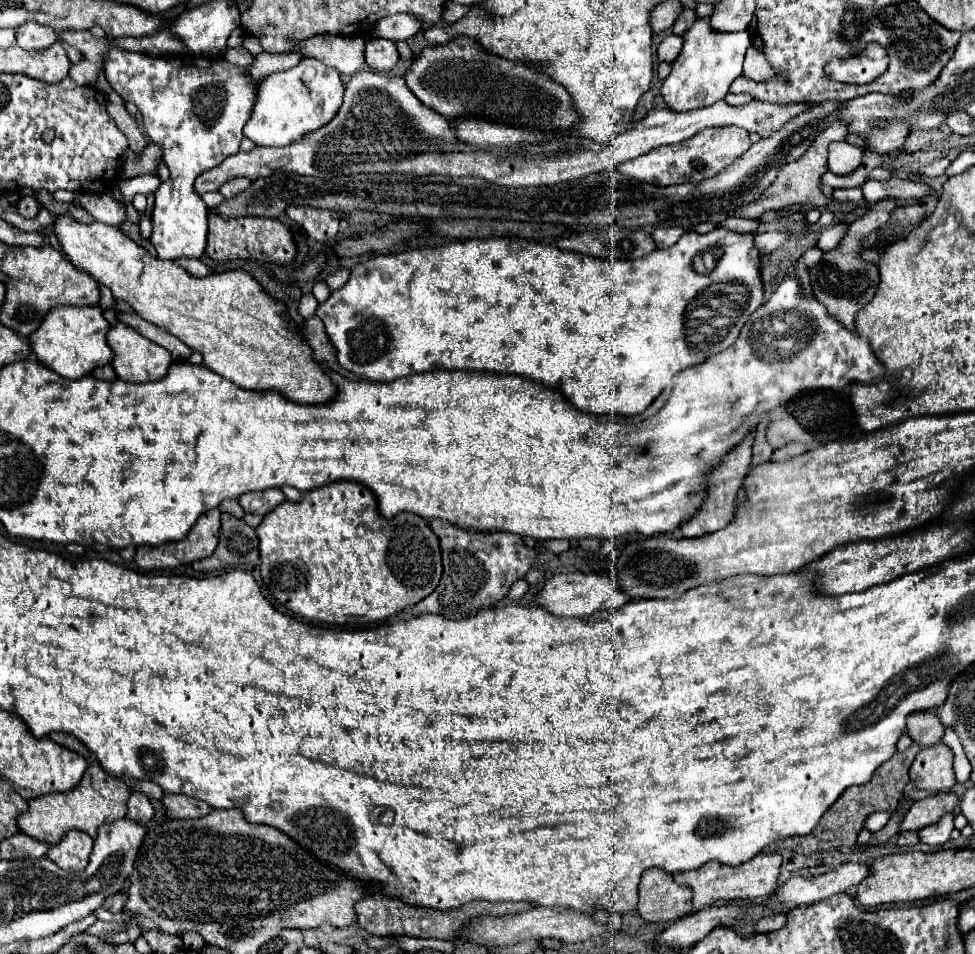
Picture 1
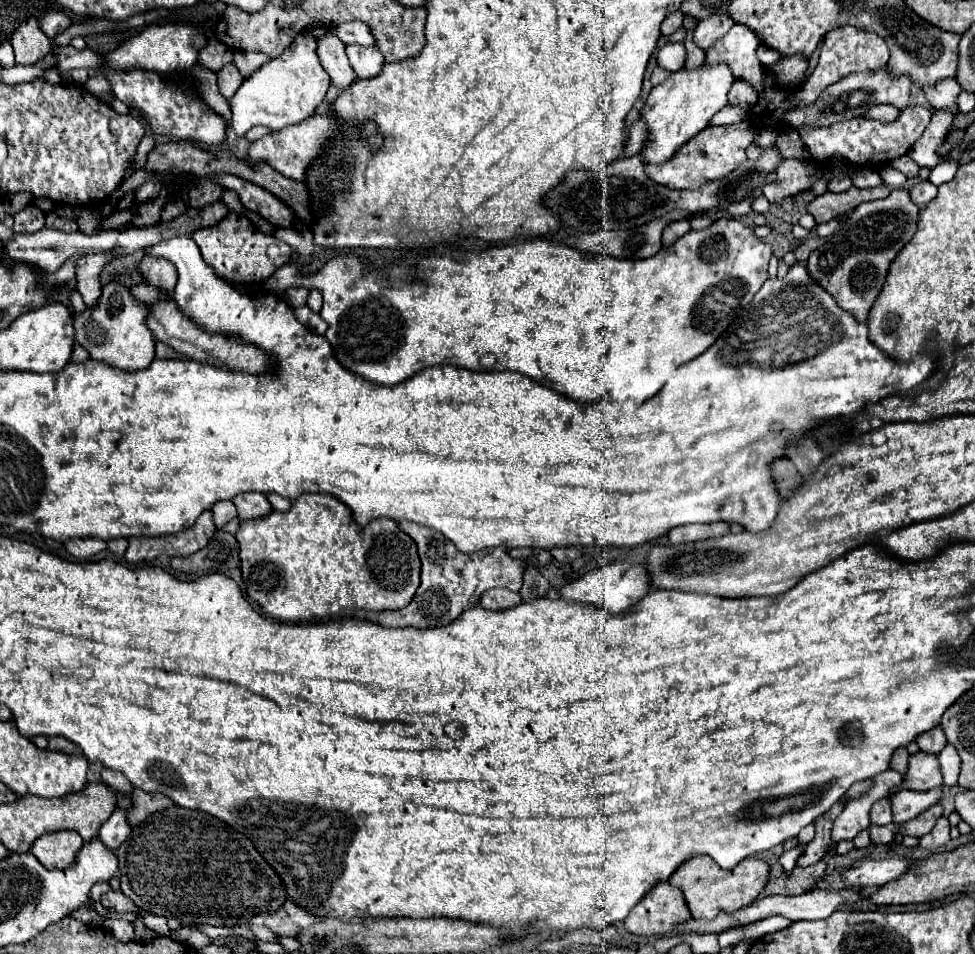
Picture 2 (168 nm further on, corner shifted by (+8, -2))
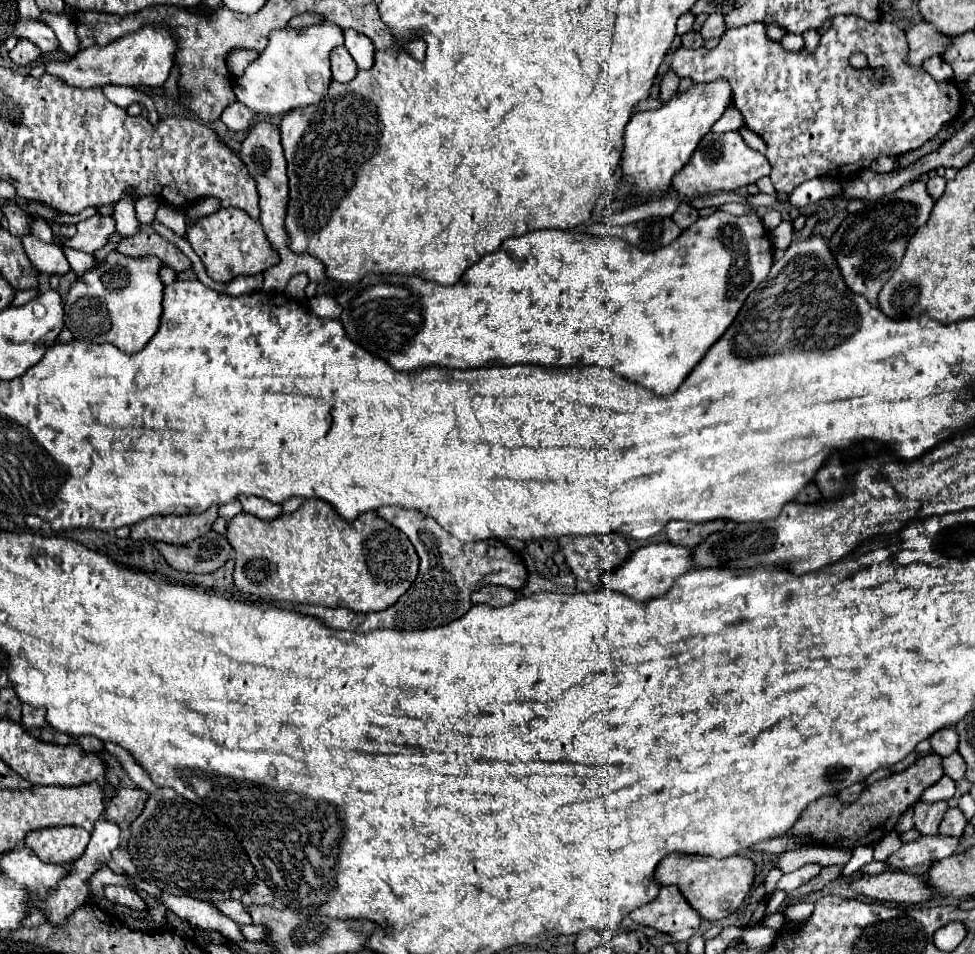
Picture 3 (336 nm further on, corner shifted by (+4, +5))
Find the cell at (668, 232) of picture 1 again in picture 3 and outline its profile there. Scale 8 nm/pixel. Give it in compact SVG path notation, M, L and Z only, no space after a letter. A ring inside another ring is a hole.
M682 202L682 204L676 208L676 212L672 214L672 220L684 230L684 228L692 226L692 224L698 220L698 210L696 210L690 202Z

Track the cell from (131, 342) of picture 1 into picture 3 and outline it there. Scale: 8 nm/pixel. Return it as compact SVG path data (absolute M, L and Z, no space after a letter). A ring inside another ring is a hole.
M110 252L104 262L100 262L96 268L84 272L82 278L76 278L70 284L68 296L64 300L64 324L70 328L76 340L88 340L88 342L110 342L116 348L120 348L126 354L140 352L148 340L158 332L160 326L160 314L162 314L162 290L164 284L160 280L160 268L162 262L156 256L144 256L144 258L130 258L122 256L120 252Z

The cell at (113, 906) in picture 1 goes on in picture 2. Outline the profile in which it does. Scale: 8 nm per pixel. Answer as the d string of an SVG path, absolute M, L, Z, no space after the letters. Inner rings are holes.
M108 891L102 895L102 905L112 913L138 913L140 907L136 907L122 891Z

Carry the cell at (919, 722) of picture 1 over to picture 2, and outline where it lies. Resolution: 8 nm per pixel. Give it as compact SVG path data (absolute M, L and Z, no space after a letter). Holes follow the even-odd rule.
M940 727L936 729L930 729L928 733L922 733L920 737L916 737L916 743L920 747L920 751L926 751L926 753L940 753L946 745L946 735L942 733Z

